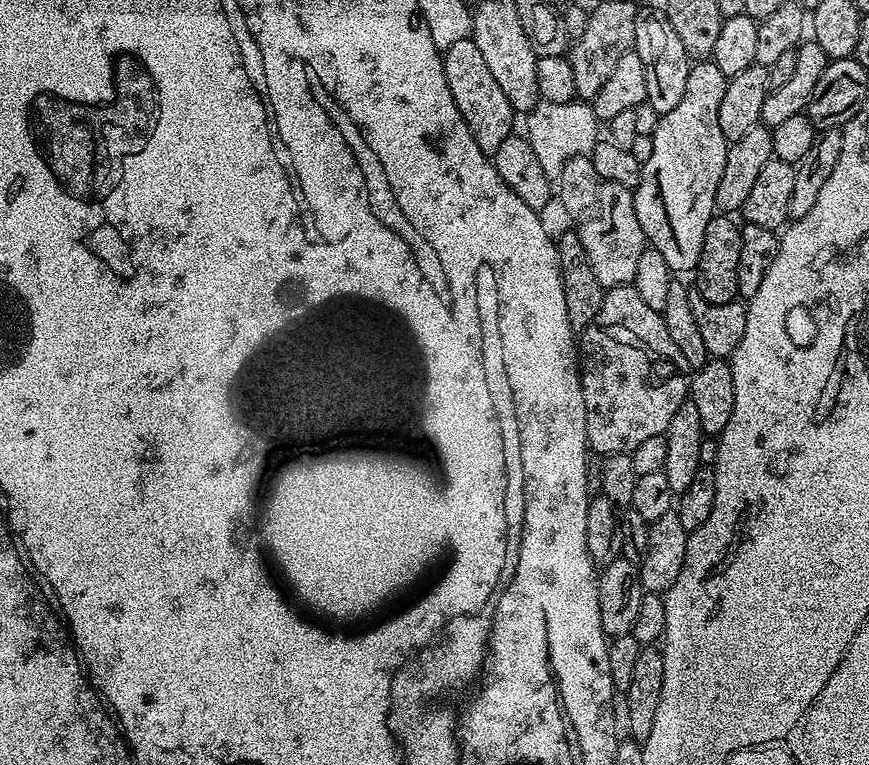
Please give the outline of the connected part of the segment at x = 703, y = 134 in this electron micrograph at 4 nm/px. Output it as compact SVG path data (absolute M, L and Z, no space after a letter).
M696 62L689 67L688 77L686 78L686 90L682 90L682 98L678 101L678 106L674 106L674 110L661 115L658 126L651 136L654 142L654 150L650 150L650 158L642 165L640 181L634 190L632 201L634 202L634 210L638 214L638 222L642 222L644 239L651 247L658 250L658 254L662 254L662 258L666 258L666 266L670 266L673 274L684 274L680 272L691 273L695 269L702 254L702 238L706 238L706 222L710 222L716 212L716 191L718 190L718 182L722 178L722 169L726 166L726 154L728 153L728 145L730 143L722 134L722 126L718 126L718 106L722 106L722 94L726 94L727 85L728 77L722 74L722 70L718 70L716 64Z

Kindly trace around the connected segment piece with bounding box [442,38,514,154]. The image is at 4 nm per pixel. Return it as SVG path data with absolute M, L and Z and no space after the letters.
M471 38L462 42L454 42L454 46L443 49L444 73L450 86L450 94L454 94L454 102L466 122L470 126L470 134L474 134L474 142L483 152L494 154L506 138L513 135L512 119L514 113L510 102L506 102L506 94L498 87L494 74L486 67L486 61L478 51L478 46Z

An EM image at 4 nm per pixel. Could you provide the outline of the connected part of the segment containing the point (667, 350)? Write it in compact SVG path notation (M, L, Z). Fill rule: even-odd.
M625 286L622 288L610 288L605 291L602 310L598 310L598 314L594 314L594 322L590 322L590 326L586 326L583 332L579 333L578 348L586 348L586 352L588 352L588 360L590 360L590 362L586 362L586 374L580 374L580 385L582 386L582 398L586 402L586 434L588 435L588 447L593 453L600 452L599 454L603 454L604 456L613 456L616 452L626 452L630 454L638 446L642 446L642 442L646 442L646 438L663 436L664 433L667 432L668 427L670 426L670 418L674 418L674 413L677 412L678 406L682 406L689 399L692 377L690 375L690 369L686 362L686 358L682 358L682 353L679 352L678 346L674 346L674 341L670 339L670 333L666 331L666 322L664 321L663 315L659 312L655 312L654 310L650 310L650 306L646 306L646 302L642 302L642 298L638 298L635 287ZM612 324L628 326L634 334L638 334L642 340L646 340L646 344L662 344L662 348L658 348L658 350L662 350L662 354L668 354L668 356L674 356L674 358L676 358L676 390L670 390L670 392L662 392L662 390L660 390L658 394L654 394L654 402L652 402L652 394L644 394L644 386L640 386L640 382L636 382L636 380L628 380L628 378L618 378L616 368L596 368L598 364L594 362L594 358L600 358L600 360L604 358L604 362L606 362L606 364L608 364L608 362L612 362L612 356L610 356L612 346L610 346L610 344L602 344L602 342L606 342L606 340L604 340L604 326L612 326Z

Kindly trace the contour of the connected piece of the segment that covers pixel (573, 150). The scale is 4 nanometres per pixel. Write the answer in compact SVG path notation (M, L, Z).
M541 102L527 112L525 120L528 120L524 124L525 130L523 129L526 139L534 149L542 170L546 170L550 178L559 177L562 166L570 158L591 153L592 147L602 136L601 121L597 120L592 105L588 102Z

